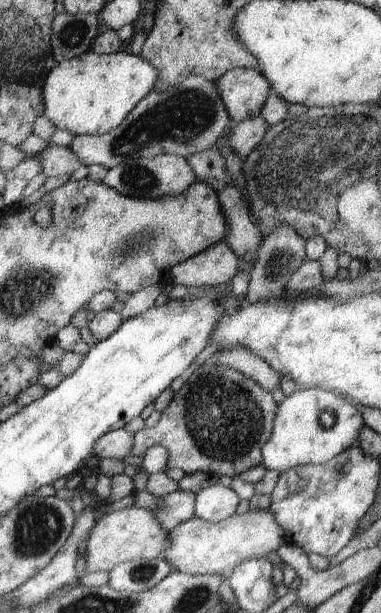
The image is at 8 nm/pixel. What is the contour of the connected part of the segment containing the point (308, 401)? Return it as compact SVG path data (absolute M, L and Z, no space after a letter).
M298 386L276 405L278 409L272 421L272 431L260 449L260 465L278 473L332 459L355 444L358 431L365 426L362 416L348 399L320 387Z

